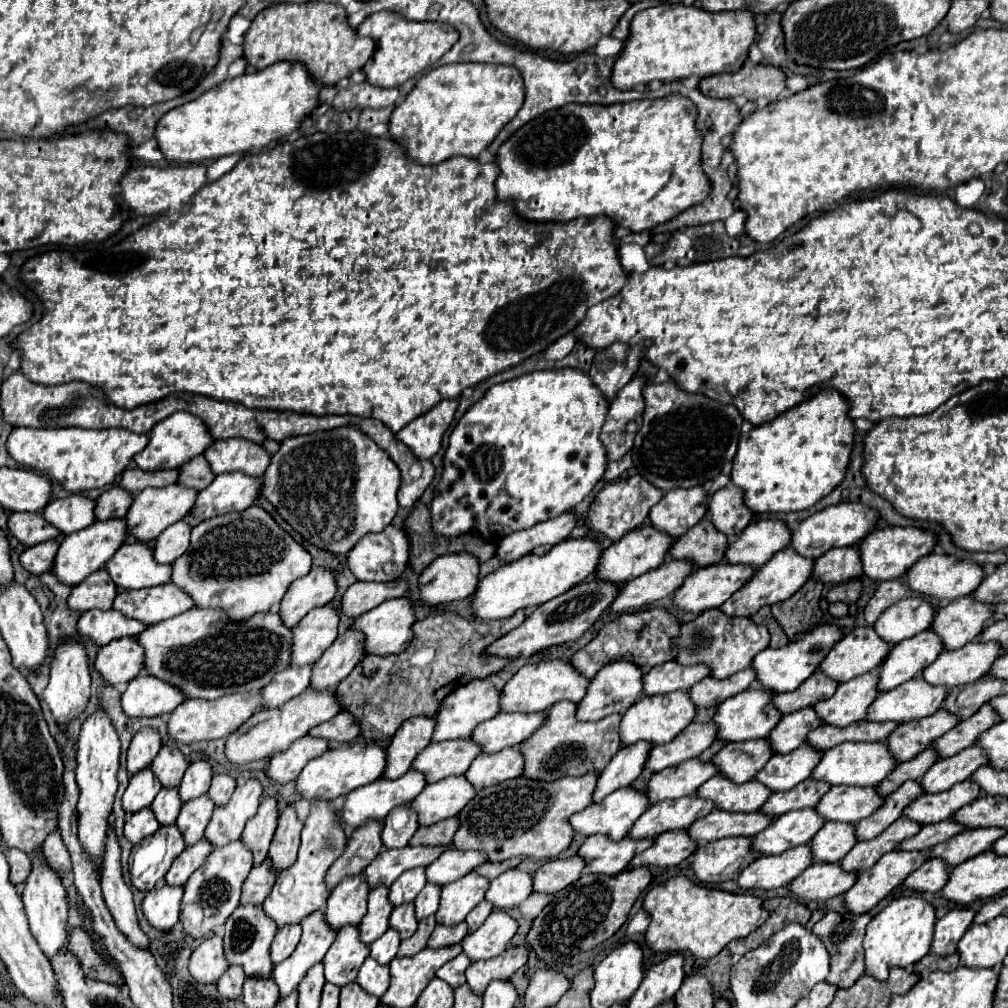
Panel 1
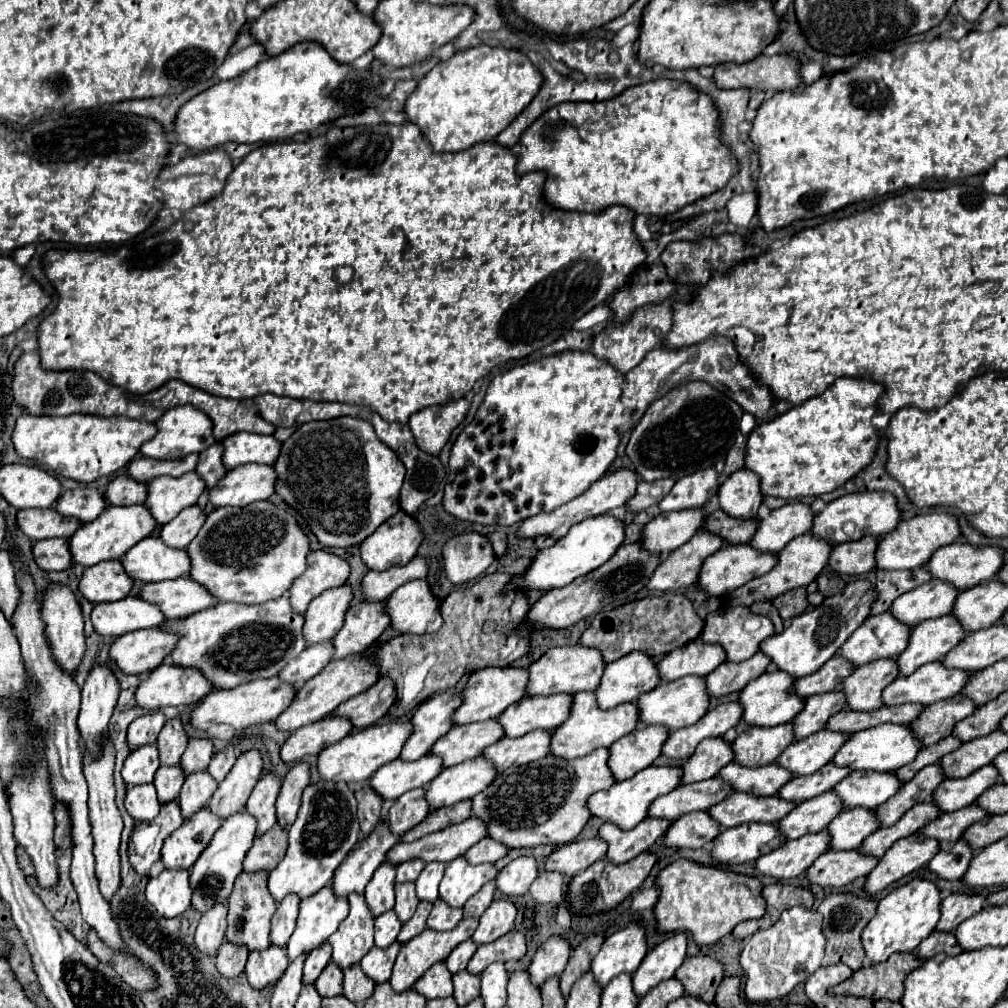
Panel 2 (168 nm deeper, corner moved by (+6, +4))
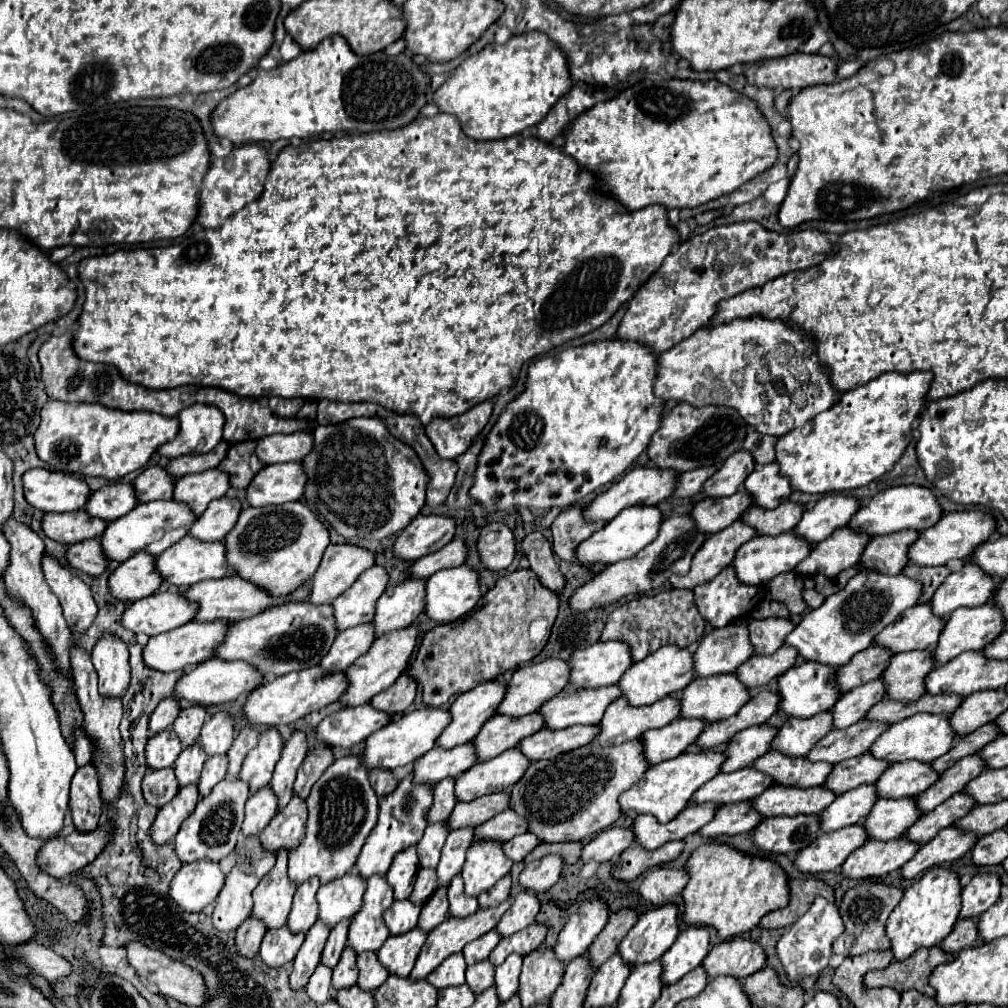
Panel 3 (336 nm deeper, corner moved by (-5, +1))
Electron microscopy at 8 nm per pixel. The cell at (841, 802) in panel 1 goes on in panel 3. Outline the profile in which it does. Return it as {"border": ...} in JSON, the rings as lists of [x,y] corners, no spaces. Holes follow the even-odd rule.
{"border":[[[915,759],[909,763],[893,763],[877,781],[879,797],[917,797],[925,789],[929,789],[939,779],[939,773],[933,771],[927,763],[917,763]]]}

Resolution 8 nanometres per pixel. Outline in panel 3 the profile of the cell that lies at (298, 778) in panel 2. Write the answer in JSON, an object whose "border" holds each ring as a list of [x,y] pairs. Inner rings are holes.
{"border":[[[319,745],[315,747],[313,751],[307,753],[305,761],[301,763],[299,771],[297,771],[297,781],[293,785],[295,793],[301,797],[301,799],[307,799],[313,783],[321,777],[321,773],[335,761],[335,755],[331,751],[331,747],[327,745]]]}

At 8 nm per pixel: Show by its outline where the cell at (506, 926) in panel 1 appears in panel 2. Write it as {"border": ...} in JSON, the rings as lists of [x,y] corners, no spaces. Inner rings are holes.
{"border":[[[494,900],[490,908],[482,914],[476,932],[472,934],[472,940],[478,946],[498,940],[500,936],[514,930],[514,918],[516,906],[510,900]]]}

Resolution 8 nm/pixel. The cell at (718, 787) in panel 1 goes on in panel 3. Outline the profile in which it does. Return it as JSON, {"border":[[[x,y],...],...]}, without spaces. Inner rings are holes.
{"border":[[[769,751],[753,763],[755,769],[767,773],[775,779],[777,785],[791,785],[791,787],[817,787],[823,785],[829,771],[833,769],[831,763],[809,763],[805,757],[789,759],[789,755],[781,755],[781,751]]]}

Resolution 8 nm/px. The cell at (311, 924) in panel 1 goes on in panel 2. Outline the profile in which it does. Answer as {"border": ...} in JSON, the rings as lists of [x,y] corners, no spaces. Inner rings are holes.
{"border":[[[322,888],[318,896],[302,900],[296,930],[286,946],[288,960],[296,960],[302,954],[322,946],[340,922],[348,916],[348,900],[336,898],[332,888]]]}

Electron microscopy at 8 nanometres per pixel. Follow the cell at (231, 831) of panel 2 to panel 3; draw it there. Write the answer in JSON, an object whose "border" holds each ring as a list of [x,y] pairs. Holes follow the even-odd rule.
{"border":[[[265,785],[261,791],[255,791],[245,805],[245,821],[243,821],[243,835],[257,835],[261,829],[273,819],[277,813],[277,795],[273,789]]]}

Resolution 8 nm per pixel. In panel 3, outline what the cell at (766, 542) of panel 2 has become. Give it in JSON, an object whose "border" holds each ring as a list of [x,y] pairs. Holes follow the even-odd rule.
{"border":[[[827,495],[813,509],[807,509],[797,523],[795,531],[811,543],[827,539],[835,529],[849,523],[849,519],[861,507],[857,497],[847,495]]]}

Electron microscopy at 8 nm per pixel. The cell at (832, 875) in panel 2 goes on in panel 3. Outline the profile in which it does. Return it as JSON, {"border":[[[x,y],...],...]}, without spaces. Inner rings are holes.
{"border":[[[899,837],[893,841],[877,841],[869,839],[863,847],[853,851],[843,863],[843,875],[851,879],[867,879],[867,877],[883,877],[895,869],[901,869],[915,853],[919,845],[907,837]]]}

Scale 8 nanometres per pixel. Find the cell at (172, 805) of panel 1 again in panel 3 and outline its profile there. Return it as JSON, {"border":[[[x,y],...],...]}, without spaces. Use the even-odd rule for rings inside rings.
{"border":[[[195,743],[193,747],[185,747],[175,761],[175,775],[179,785],[185,787],[189,783],[195,783],[201,775],[205,761],[207,757],[205,757],[205,751],[201,751],[199,743]]]}

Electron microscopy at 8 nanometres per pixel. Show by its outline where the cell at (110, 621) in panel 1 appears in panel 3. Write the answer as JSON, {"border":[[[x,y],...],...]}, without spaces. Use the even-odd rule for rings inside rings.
{"border":[[[159,591],[157,595],[131,603],[123,613],[123,627],[151,637],[181,627],[193,621],[195,615],[197,603],[185,599],[177,591]]]}

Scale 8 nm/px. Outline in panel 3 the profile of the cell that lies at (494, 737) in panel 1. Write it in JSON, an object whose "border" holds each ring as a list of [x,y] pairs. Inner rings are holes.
{"border":[[[609,685],[601,689],[567,687],[551,701],[547,701],[545,707],[539,709],[539,713],[545,717],[545,727],[549,729],[565,729],[571,725],[597,725],[601,721],[601,715],[605,713],[605,707],[609,707],[609,703],[619,697],[623,697],[619,685]]]}

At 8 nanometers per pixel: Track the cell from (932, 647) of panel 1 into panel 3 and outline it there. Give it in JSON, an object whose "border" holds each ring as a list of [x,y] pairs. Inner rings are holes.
{"border":[[[985,603],[981,607],[961,607],[957,611],[953,611],[945,623],[945,629],[939,637],[937,649],[933,651],[935,661],[937,663],[947,663],[951,659],[955,659],[957,655],[965,653],[965,651],[981,651],[987,647],[987,643],[991,643],[997,633],[1001,633],[1005,629],[1005,619],[1001,619],[1001,611],[997,611],[997,607],[993,607],[993,603]]]}

